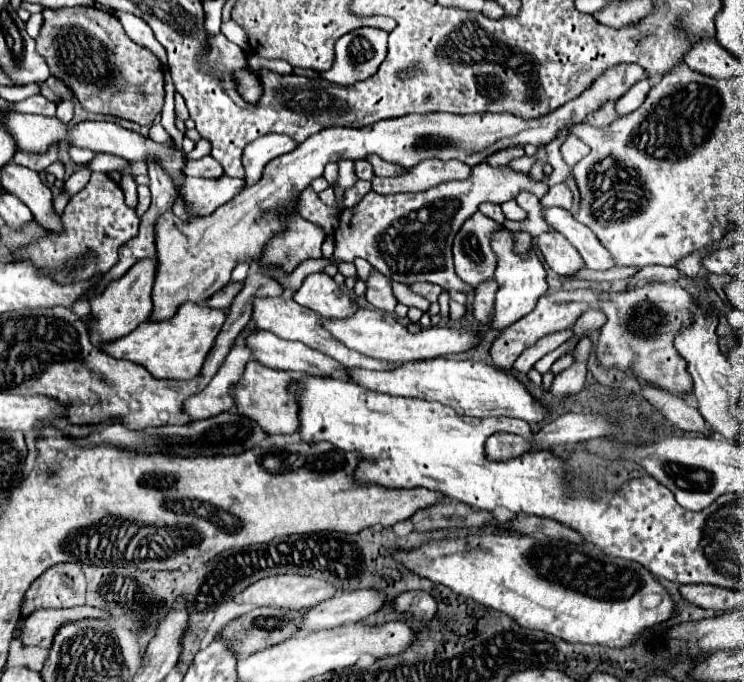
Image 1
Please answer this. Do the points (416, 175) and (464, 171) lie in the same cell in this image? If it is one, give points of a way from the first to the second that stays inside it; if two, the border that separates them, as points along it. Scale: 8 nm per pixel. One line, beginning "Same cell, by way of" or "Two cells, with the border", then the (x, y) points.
Same cell, by way of (440, 173)

